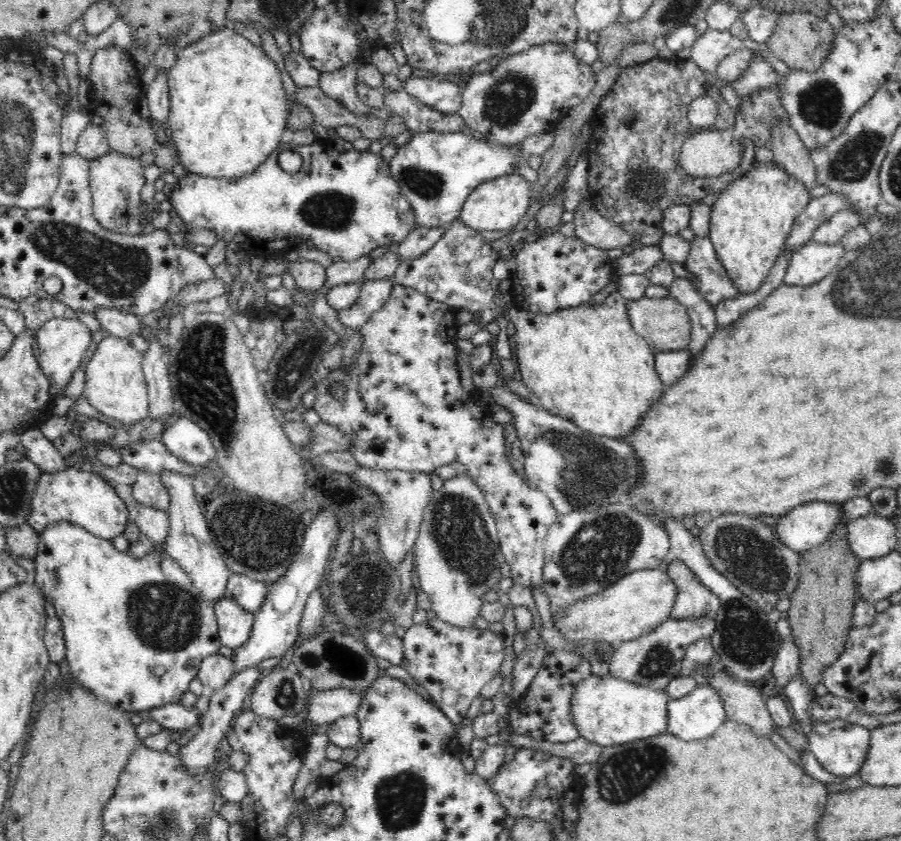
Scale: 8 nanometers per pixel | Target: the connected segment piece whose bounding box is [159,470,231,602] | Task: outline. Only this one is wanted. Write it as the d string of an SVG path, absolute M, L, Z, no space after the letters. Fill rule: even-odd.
M163 470L159 477L171 499L167 511L168 519L170 519L170 530L168 530L166 544L164 544L162 551L166 552L186 571L194 586L202 593L202 598L212 602L221 599L224 597L231 572L226 567L226 562L211 535L204 515L204 502L195 494L193 478L171 470Z

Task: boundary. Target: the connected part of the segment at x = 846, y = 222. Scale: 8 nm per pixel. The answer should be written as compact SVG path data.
M840 210L814 230L811 240L820 244L836 244L848 231L858 225L860 225L860 219L856 211Z

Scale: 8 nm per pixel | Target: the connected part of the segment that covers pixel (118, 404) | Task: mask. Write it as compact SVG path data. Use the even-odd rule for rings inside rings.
M105 334L85 369L83 395L104 416L132 424L149 415L147 382L141 365L142 353L128 340Z

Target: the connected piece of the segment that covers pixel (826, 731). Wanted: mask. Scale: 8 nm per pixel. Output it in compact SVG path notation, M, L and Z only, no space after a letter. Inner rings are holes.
M844 719L831 720L825 723L814 723L807 733L809 750L814 754L824 770L836 776L851 777L856 774L868 754L870 746L870 729L859 724L852 724Z

